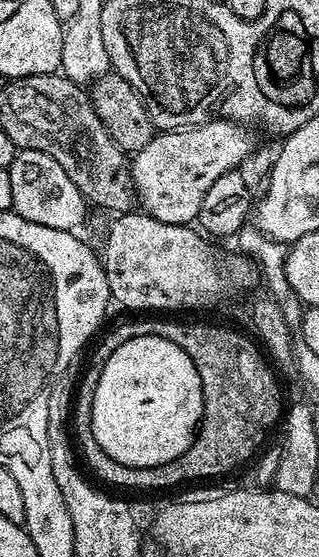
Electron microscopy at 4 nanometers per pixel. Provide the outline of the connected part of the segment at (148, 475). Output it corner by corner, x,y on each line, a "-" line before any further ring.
153,317
150,319
153,319
150,323
121,323
114,331
107,332
108,330
106,330
100,336
100,339
102,338
101,344
94,349
93,356
89,359
89,368
86,369
85,376
81,379
81,384
78,382
75,387
75,398
71,408
71,431
75,436
75,443
79,448
80,454
83,459
83,454
85,454
85,459
89,462
90,469
102,479
102,481
100,480
102,484
110,483
113,487
134,487
137,491
153,490
160,492
165,489
165,471
160,471
158,467
128,467
122,463
115,462
111,457
107,457
107,453
103,453
103,449
99,449
91,429
91,409
95,401
95,385
99,385
99,373
103,369
107,357
111,357
111,353
115,353
115,349
119,345
123,345
123,341
133,339
137,335
161,335
164,339
168,335
173,335
174,320
172,318

